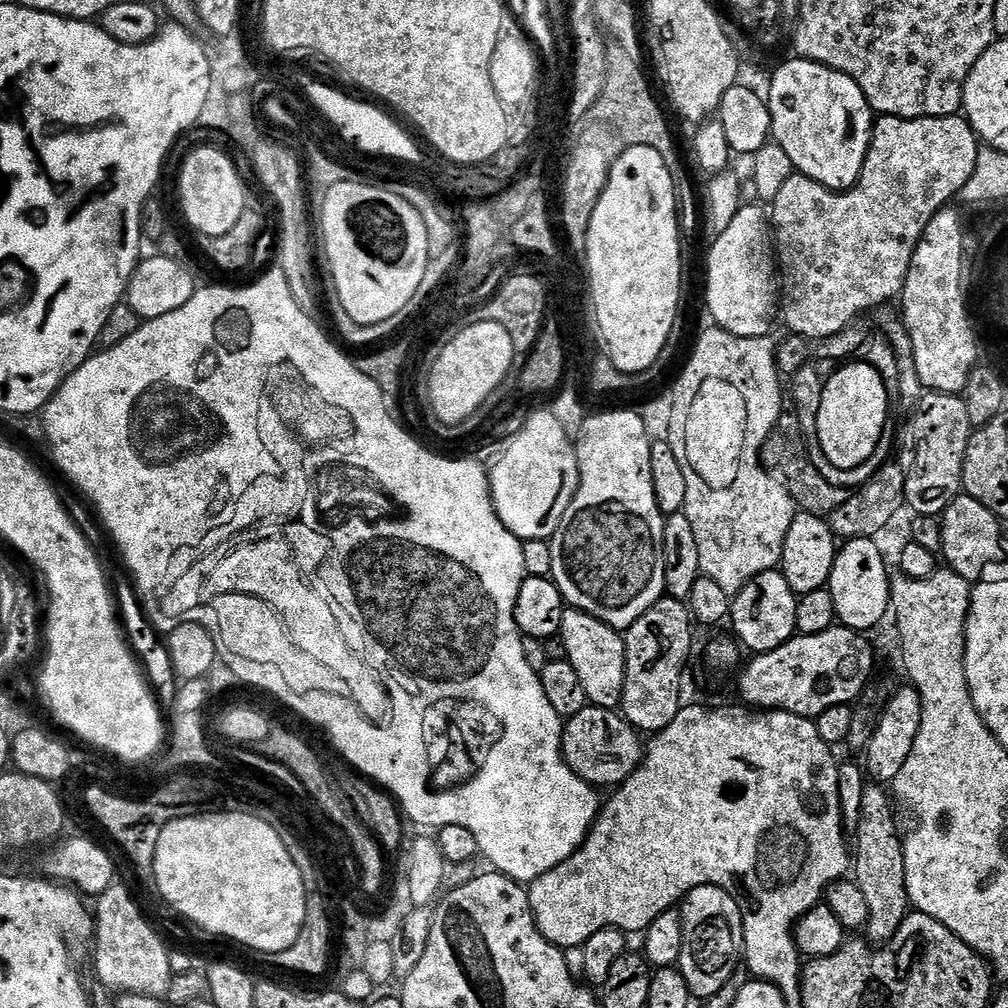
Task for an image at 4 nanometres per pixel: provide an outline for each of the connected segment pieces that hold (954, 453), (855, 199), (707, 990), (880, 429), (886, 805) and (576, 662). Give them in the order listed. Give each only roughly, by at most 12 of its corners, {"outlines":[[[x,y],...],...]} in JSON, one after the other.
{"outlines":[[[925,391],[907,507],[939,517],[961,495],[974,429],[963,395]],[[963,115],[880,116],[854,187],[770,204],[782,320],[823,342],[895,301],[974,174]],[[700,884],[682,908],[679,969],[693,997],[718,994],[742,964],[746,917]],[[852,363],[823,381],[822,454],[870,459],[890,420],[879,367]],[[867,783],[854,826],[866,936],[883,946],[910,911],[902,831]],[[568,606],[558,640],[594,708],[619,709],[623,635]]]}

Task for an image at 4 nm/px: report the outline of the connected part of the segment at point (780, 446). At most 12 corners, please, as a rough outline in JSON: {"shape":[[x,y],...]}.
{"shape":[[794,414],[778,418],[762,463],[801,512],[828,518],[849,489],[826,482]]}

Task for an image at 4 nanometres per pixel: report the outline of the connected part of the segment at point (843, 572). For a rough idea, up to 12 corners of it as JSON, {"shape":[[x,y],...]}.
{"shape":[[871,537],[845,541],[828,589],[861,634],[890,610],[891,579]]}

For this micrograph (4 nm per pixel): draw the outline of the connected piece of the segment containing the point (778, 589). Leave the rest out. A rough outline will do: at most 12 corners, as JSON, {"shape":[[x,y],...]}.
{"shape":[[783,571],[758,574],[731,601],[735,639],[773,652],[797,635],[798,594]]}

